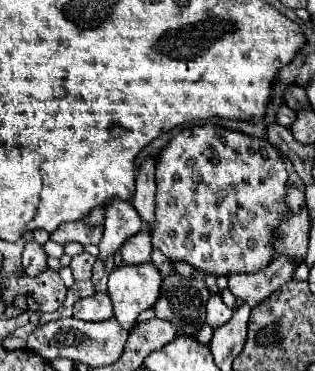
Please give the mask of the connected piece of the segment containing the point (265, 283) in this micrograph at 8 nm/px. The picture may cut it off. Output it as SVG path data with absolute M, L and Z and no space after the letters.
M277 257L267 269L255 275L229 277L229 291L237 299L243 299L249 307L255 307L263 299L271 297L283 283L291 281L295 269L295 261L287 261L287 257Z

